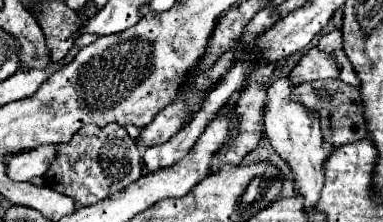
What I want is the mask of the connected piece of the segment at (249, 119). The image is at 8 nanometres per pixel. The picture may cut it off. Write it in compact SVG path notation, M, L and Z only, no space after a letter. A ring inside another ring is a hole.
M267 63L267 67L259 67L259 71L255 71L255 79L251 79L251 87L241 93L237 103L239 139L235 139L235 147L231 147L231 151L223 151L223 155L215 159L211 175L215 175L215 171L227 163L239 165L243 157L259 145L263 133L263 103L267 103L267 83L273 79L275 65L277 63Z

